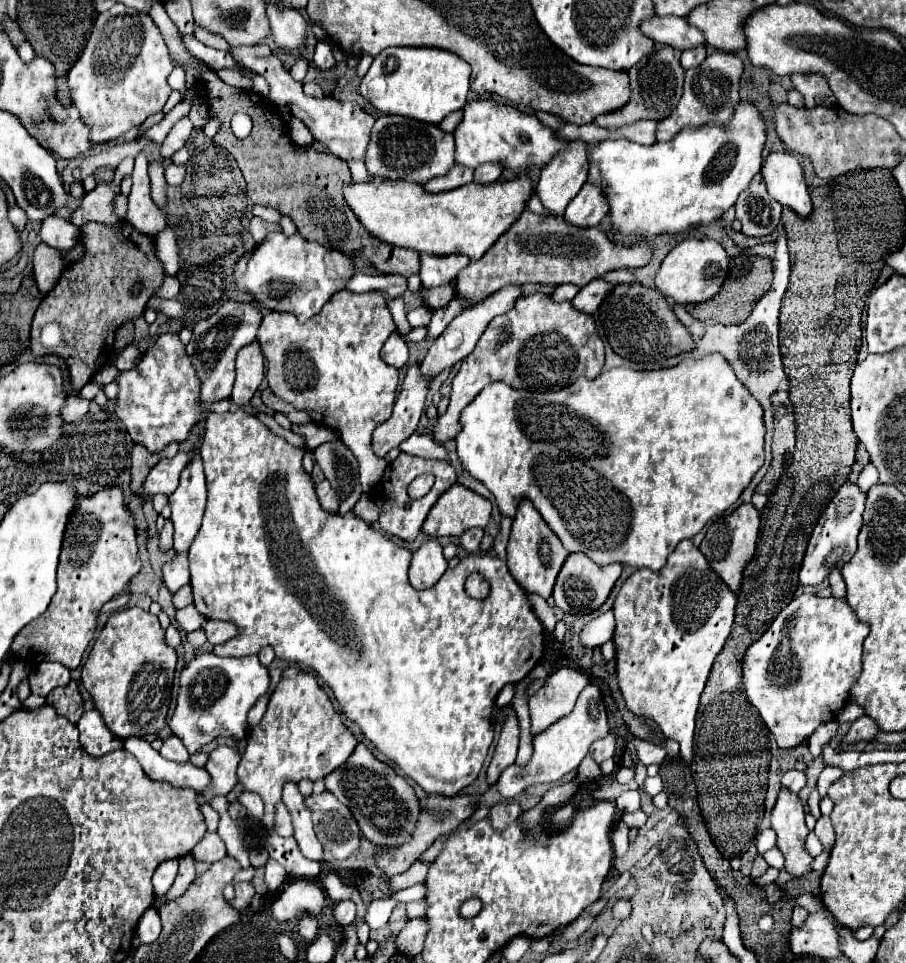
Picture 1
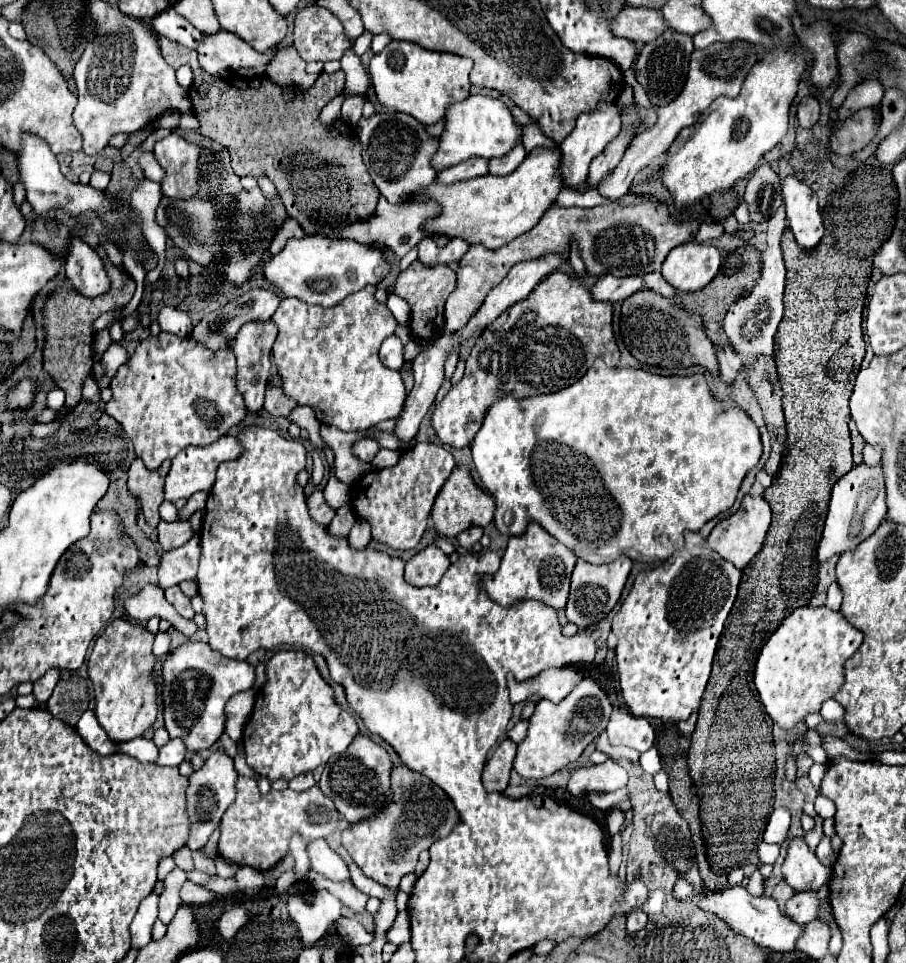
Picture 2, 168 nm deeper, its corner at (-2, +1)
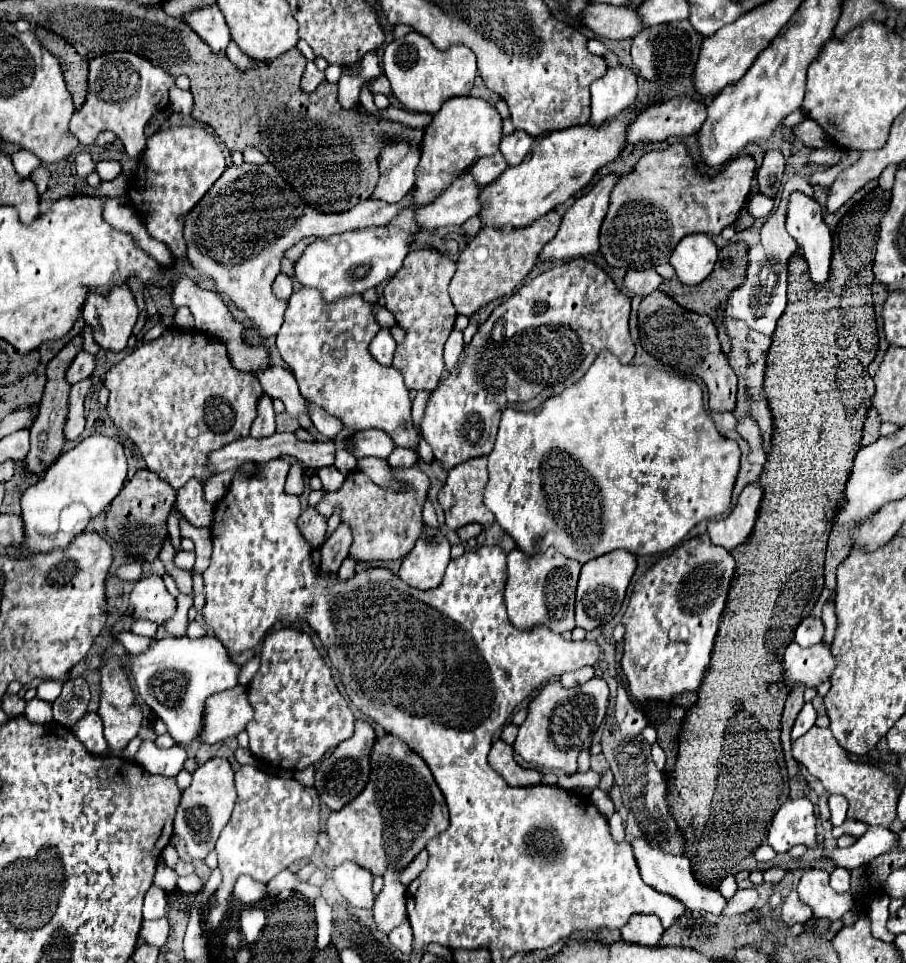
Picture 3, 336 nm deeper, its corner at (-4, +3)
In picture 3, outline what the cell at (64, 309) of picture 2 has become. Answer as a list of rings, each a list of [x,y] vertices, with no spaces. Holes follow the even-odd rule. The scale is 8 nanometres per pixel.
[[[83,335],[73,337],[47,365],[45,375],[47,375],[47,385],[45,385],[45,393],[43,393],[43,401],[39,405],[39,415],[31,427],[31,451],[25,457],[25,465],[29,471],[43,471],[47,469],[61,453],[63,443],[65,443],[65,435],[63,435],[63,427],[69,415],[69,391],[71,391],[71,383],[67,383],[65,373],[69,369],[69,365],[73,363],[75,355],[83,349]]]

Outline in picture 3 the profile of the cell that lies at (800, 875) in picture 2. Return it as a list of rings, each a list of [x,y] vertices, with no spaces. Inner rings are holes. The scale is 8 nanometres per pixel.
[[[807,869],[797,885],[799,899],[813,909],[815,917],[825,917],[829,921],[841,919],[853,907],[851,893],[835,893],[829,887],[829,873],[823,869]]]

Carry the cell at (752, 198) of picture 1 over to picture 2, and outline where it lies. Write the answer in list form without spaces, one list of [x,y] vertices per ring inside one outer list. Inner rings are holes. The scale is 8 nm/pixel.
[[[759,165],[747,183],[743,201],[749,205],[749,215],[753,223],[767,221],[771,213],[783,203],[781,179],[769,165]]]

